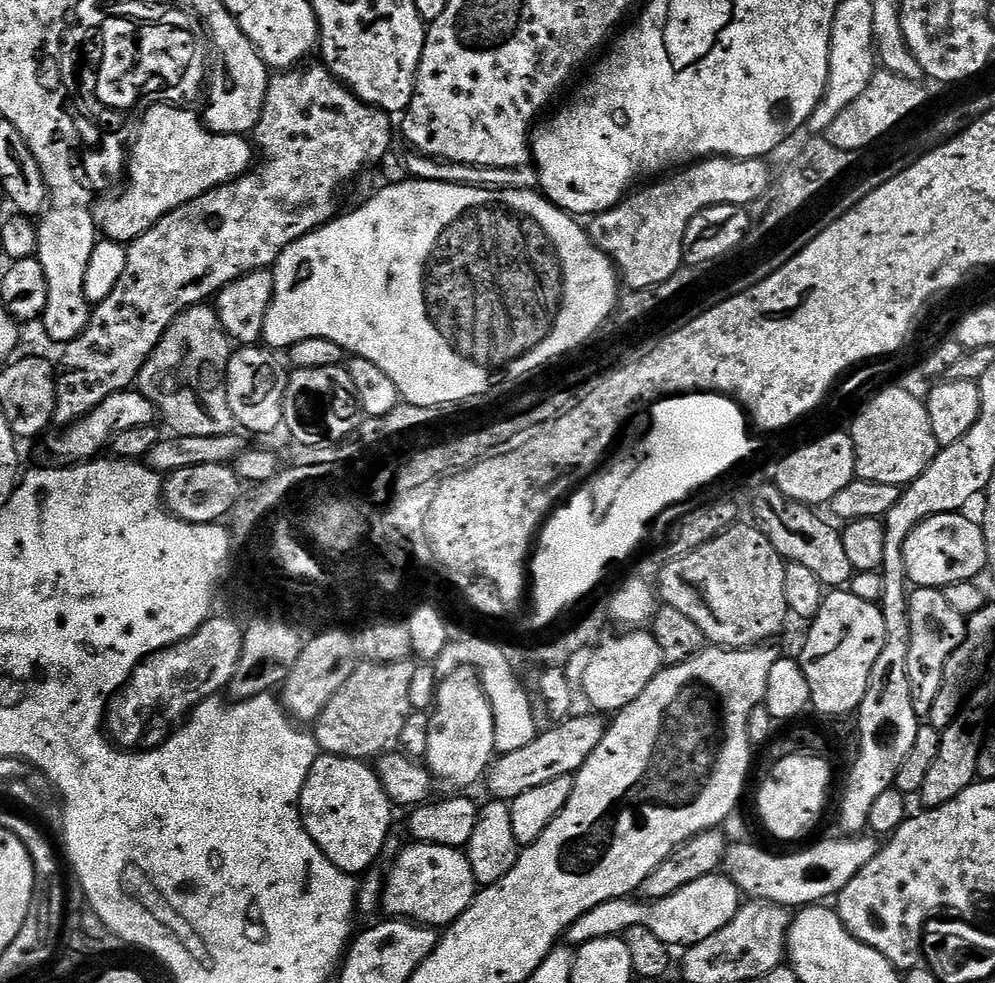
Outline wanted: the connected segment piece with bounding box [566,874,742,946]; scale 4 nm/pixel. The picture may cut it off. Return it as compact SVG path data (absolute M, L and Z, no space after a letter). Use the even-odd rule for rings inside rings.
M713 874L706 878L698 878L698 882L690 882L690 886L682 886L682 890L670 894L670 898L621 898L602 902L602 906L586 910L586 914L582 914L578 922L569 926L566 940L569 945L579 946L586 942L594 942L598 938L623 937L624 932L634 926L646 926L646 930L652 931L669 946L697 944L702 942L702 938L710 938L710 934L718 934L718 930L722 930L722 926L726 926L726 922L734 918L741 903L740 887L728 876Z

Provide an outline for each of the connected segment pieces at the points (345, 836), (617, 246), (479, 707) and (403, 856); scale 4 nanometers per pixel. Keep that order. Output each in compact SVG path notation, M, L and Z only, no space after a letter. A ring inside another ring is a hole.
M317 755L314 766L302 786L300 821L314 838L318 850L349 874L364 874L380 856L388 831L392 828L394 805L389 800L379 776L365 761L345 756Z
M729 156L697 160L657 179L657 184L641 192L625 195L610 210L596 213L587 221L586 231L593 244L615 264L619 279L625 280L629 289L656 288L685 263L686 226L702 210L719 204L749 206L765 195L772 176L764 164L763 159L731 160Z
M456 668L437 683L435 703L428 717L428 737L424 740L423 756L428 771L449 788L449 793L467 793L467 788L485 779L497 755L496 715L474 668Z
M419 842L409 843L409 848L404 848L396 856L396 861L392 864L392 869L389 870L388 876L383 877L384 891L382 893L382 908L383 911L388 911L387 914L392 918L399 918L402 920L411 920L414 924L427 924L430 928L435 928L437 930L447 929L448 925L452 924L459 918L460 915L465 912L469 906L472 904L472 900L476 897L478 891L478 885L474 874L470 870L470 862L468 861L467 855L461 849L451 848L450 846L438 846L437 844L422 844Z

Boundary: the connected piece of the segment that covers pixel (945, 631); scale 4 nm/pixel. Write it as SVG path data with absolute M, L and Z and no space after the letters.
M916 588L908 598L908 625L910 626L910 642L906 670L910 682L910 698L914 706L914 714L927 718L930 706L934 706L934 698L938 698L938 690L942 690L946 662L962 646L964 636L968 633L966 617L958 614L946 603L943 591L938 588Z

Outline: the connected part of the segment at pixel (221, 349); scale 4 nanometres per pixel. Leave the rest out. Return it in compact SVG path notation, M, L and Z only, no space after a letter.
M205 302L196 304L184 312L179 312L174 322L164 332L164 337L147 360L142 370L136 375L135 387L149 400L157 413L169 424L171 431L178 436L227 436L233 431L234 421L230 414L230 402L226 398L226 370L228 360L234 351L233 341L229 340L220 324L215 307Z

